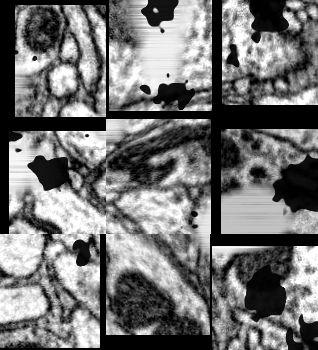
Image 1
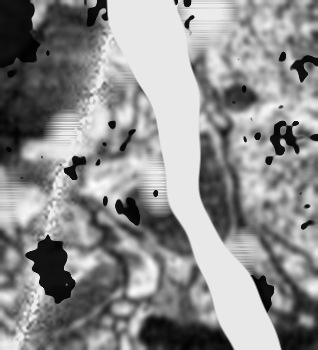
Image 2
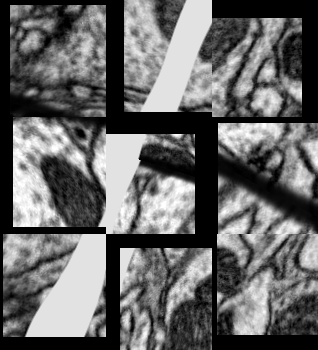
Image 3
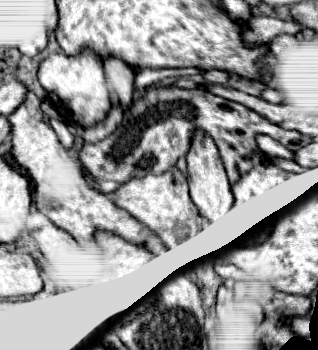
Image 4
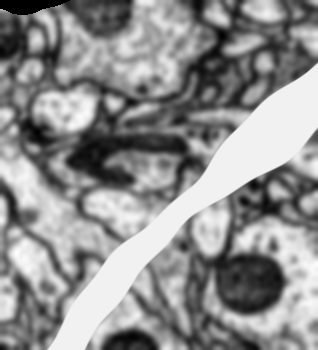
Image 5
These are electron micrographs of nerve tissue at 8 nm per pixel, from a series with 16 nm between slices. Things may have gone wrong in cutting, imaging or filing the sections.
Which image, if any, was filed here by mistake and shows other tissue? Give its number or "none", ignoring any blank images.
2

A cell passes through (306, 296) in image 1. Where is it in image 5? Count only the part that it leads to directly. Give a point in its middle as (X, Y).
(281, 289)

